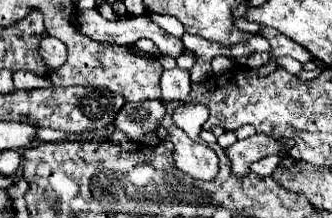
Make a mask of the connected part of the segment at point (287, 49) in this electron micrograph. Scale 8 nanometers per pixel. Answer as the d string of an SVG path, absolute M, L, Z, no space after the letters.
M262 27L260 33L270 41L274 59L280 59L280 57L284 57L284 55L290 55L290 57L294 57L296 61L300 61L302 65L308 63L308 61L312 61L312 55L308 53L308 49L300 47L296 41L288 39L286 35L280 35L280 31L276 31L276 29L272 29L272 27Z

